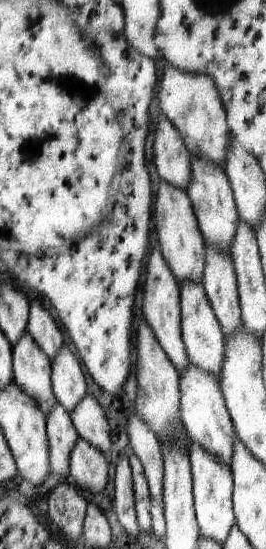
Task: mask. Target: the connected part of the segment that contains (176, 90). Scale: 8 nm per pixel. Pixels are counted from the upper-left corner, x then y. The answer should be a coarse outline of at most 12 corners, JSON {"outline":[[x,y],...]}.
{"outline":[[170,64],[155,106],[223,168],[231,134],[212,77]]}

